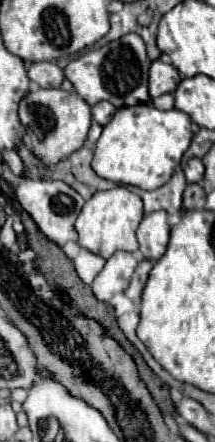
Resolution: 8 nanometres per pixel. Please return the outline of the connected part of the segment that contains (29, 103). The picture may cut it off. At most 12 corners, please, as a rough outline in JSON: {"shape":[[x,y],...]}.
{"shape":[[36,89],[20,121],[44,163],[84,145],[90,105],[78,93]]}

